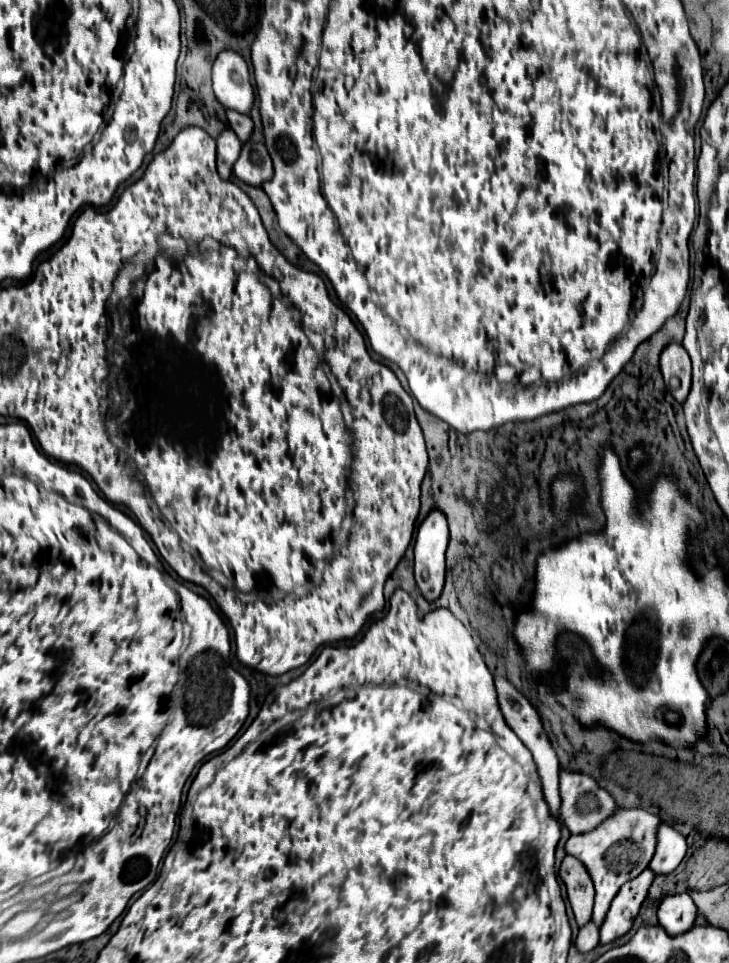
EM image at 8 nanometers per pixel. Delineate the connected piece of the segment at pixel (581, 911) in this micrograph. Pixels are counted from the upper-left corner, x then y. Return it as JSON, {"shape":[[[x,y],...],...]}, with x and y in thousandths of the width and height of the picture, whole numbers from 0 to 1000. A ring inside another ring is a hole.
{"shape":[[[776,888],[768,900],[768,911],[779,925],[779,936],[785,940],[793,963],[804,961],[812,954],[815,940],[815,919],[804,900],[785,888]]]}

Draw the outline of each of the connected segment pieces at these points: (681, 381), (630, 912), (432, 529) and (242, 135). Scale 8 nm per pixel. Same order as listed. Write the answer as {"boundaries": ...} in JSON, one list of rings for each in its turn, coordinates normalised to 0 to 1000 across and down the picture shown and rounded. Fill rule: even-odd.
{"boundaries":[[[[930,356],[916,358],[908,364],[905,371],[905,381],[911,389],[911,398],[922,412],[930,418],[938,418],[944,406],[947,406],[947,391],[949,391],[949,381],[947,381],[947,371],[941,362]]],[[[886,902],[883,907],[878,907],[875,911],[870,911],[867,915],[853,919],[850,927],[842,931],[842,936],[831,948],[831,954],[823,963],[826,979],[837,979],[837,977],[842,977],[864,967],[867,956],[875,950],[878,940],[886,931],[897,911],[900,911],[897,904]]],[[[593,531],[573,547],[568,564],[568,599],[576,618],[584,624],[598,624],[609,610],[615,543],[604,531]]],[[[318,113],[310,115],[310,121],[316,126],[316,134],[326,140],[326,144],[340,146],[346,140],[346,124],[340,119],[332,119],[332,117],[318,115]]]]}

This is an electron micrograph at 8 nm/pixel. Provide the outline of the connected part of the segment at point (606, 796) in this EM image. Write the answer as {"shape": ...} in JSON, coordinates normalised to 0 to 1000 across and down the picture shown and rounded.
{"shape":[[[768,799],[768,828],[768,848],[782,865],[812,863],[845,842],[837,823],[820,817],[820,813],[801,803]]]}

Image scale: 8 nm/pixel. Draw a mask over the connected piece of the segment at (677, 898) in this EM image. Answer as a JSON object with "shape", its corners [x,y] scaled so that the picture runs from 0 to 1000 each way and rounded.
{"shape":[[[944,927],[916,929],[905,936],[903,956],[919,971],[933,971],[952,961],[955,940]]]}

